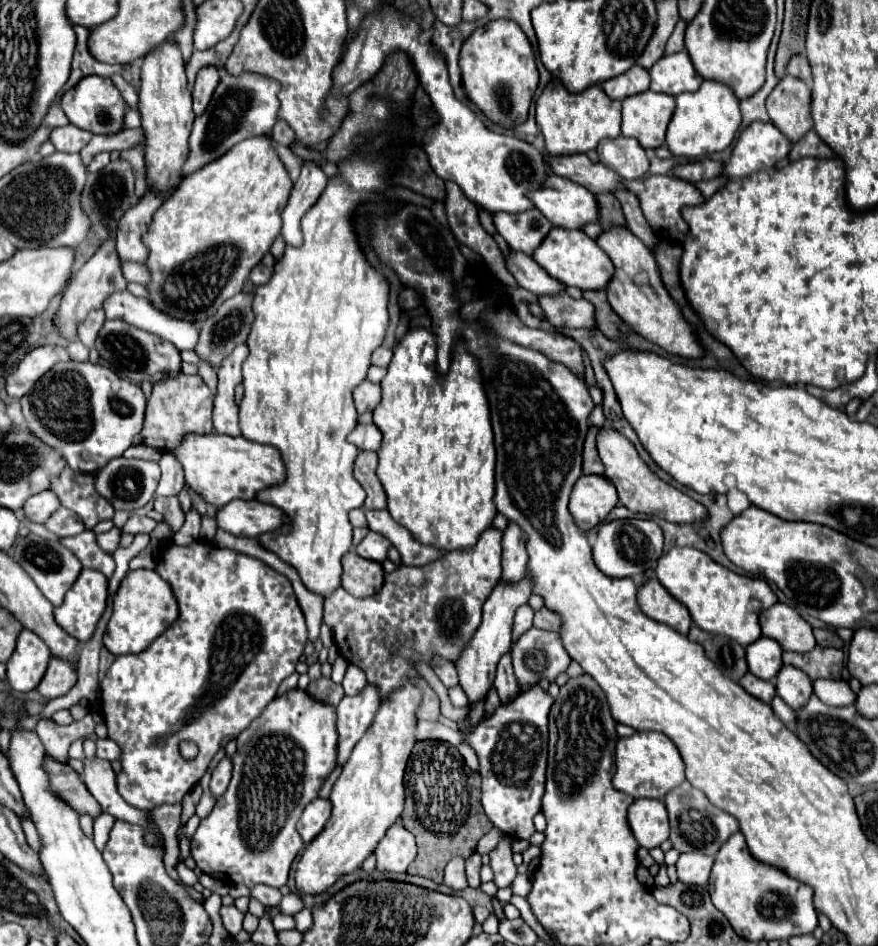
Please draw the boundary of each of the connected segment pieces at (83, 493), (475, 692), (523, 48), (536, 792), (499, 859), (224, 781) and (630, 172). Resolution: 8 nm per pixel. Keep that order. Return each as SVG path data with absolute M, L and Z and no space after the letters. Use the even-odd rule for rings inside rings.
M66 467L58 477L52 479L50 489L58 495L64 507L72 509L84 521L86 529L92 529L98 521L112 519L114 515L112 505L108 505L108 501L96 493L94 475L74 473Z
M524 577L516 585L512 585L512 583L498 583L494 587L492 595L486 599L482 623L480 623L476 635L472 637L472 641L468 643L468 647L462 651L460 659L456 661L456 669L458 669L458 677L460 677L460 687L464 689L464 693L468 697L468 705L486 699L488 691L492 689L494 677L496 677L496 665L498 665L500 657L506 655L510 651L510 647L512 647L512 621L514 621L514 613L516 613L516 609L520 605L528 603L530 595L532 595L532 583Z
M488 21L476 27L462 43L460 69L470 101L490 121L524 121L528 117L528 107L538 87L538 67L528 37L524 37L524 31L514 21Z
M536 685L530 691L520 693L512 703L500 705L490 719L476 725L472 735L444 727L438 721L418 721L416 725L418 741L448 741L452 745L466 742L476 749L482 775L482 807L494 827L514 839L528 839L536 831L532 817L540 813L546 783L550 705L552 697Z
M502 837L500 843L490 851L490 867L494 871L494 883L498 889L512 885L518 871L513 861L510 837Z
M224 757L216 769L212 771L212 781L210 781L210 791L218 797L226 791L228 783L230 783L230 777L232 777L232 761L230 757Z
M620 135L616 139L604 139L604 141L600 141L596 151L598 151L600 163L604 163L612 171L616 171L626 181L644 177L650 167L646 151L632 137Z

